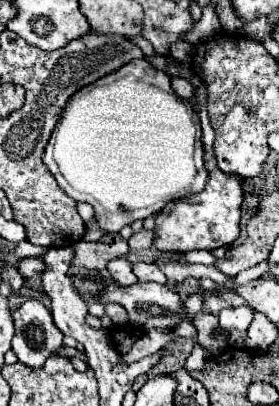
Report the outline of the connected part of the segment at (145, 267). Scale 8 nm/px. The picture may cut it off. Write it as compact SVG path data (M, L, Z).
M138 262L132 266L138 282L156 282L156 284L166 284L168 278L164 276L164 272L154 266L154 264L144 264L144 262Z

